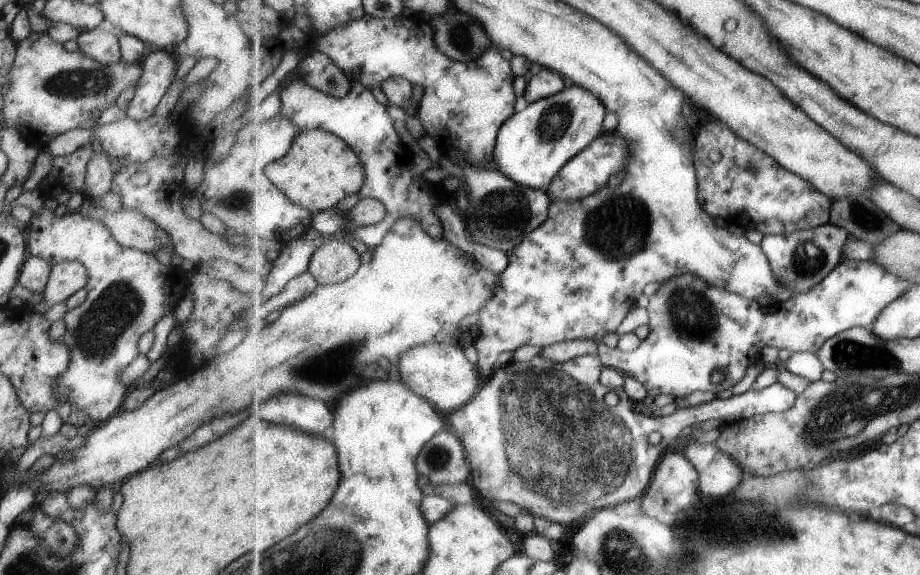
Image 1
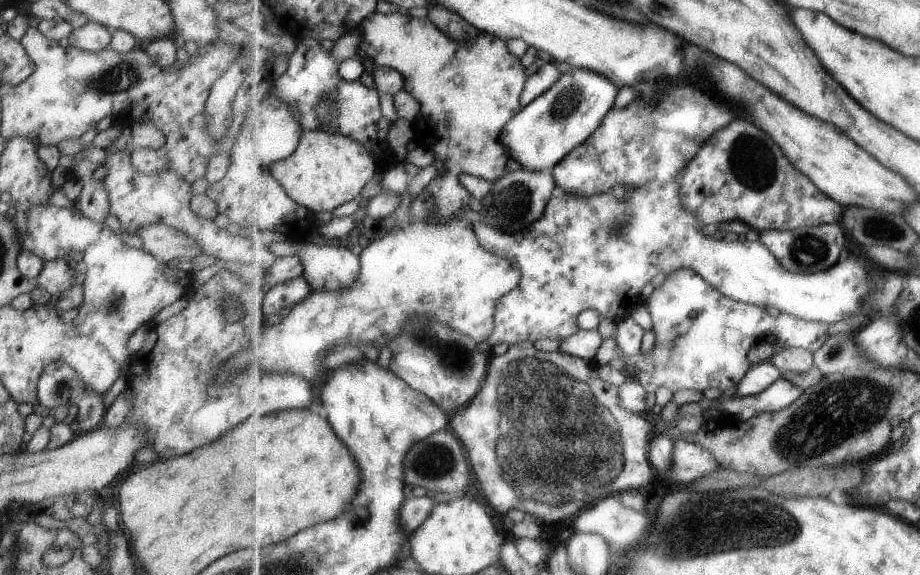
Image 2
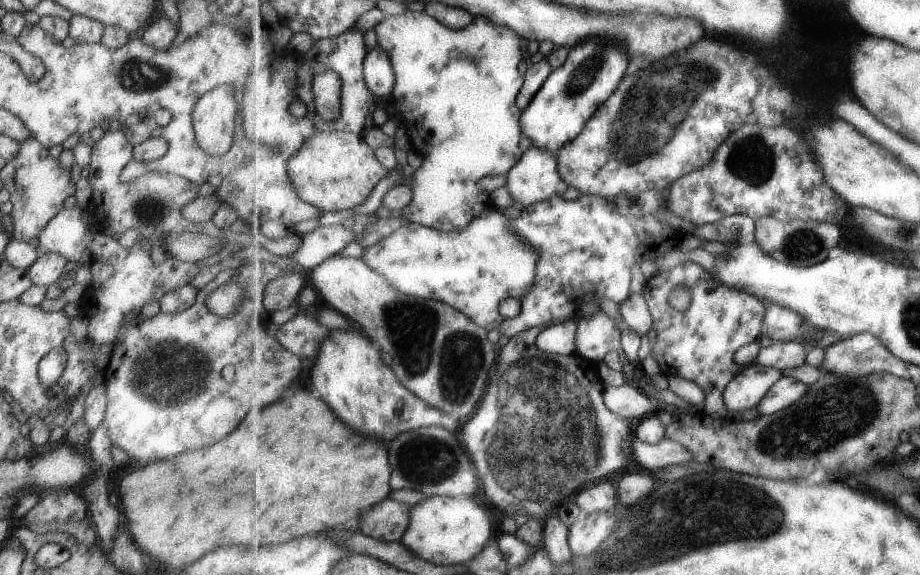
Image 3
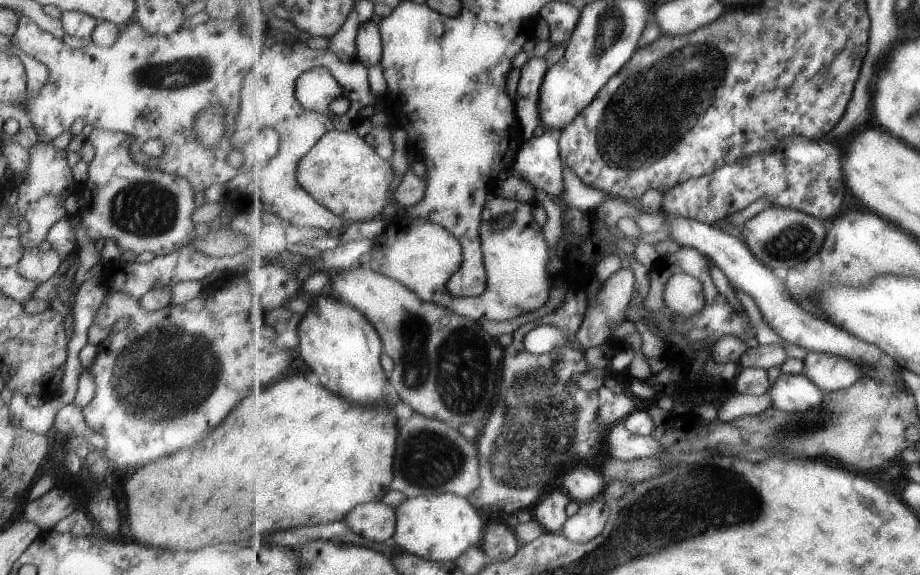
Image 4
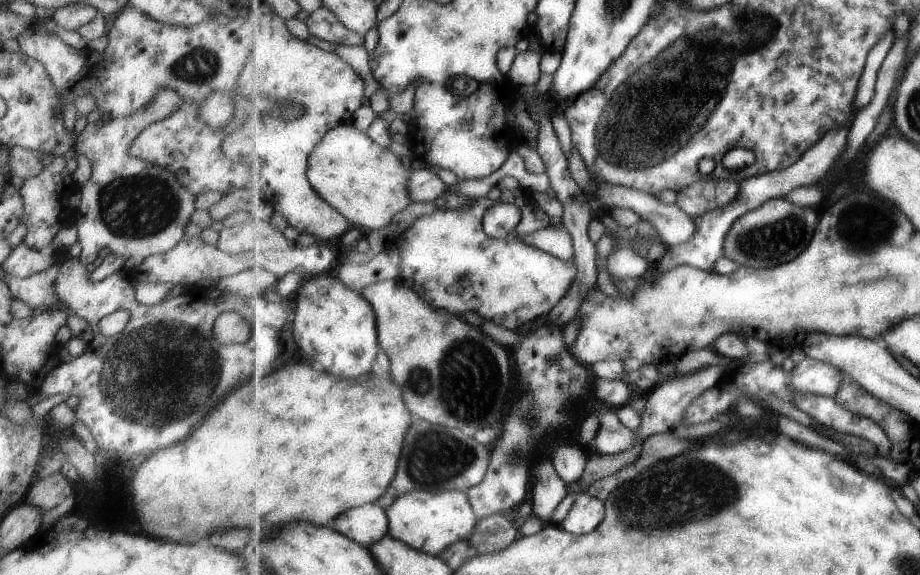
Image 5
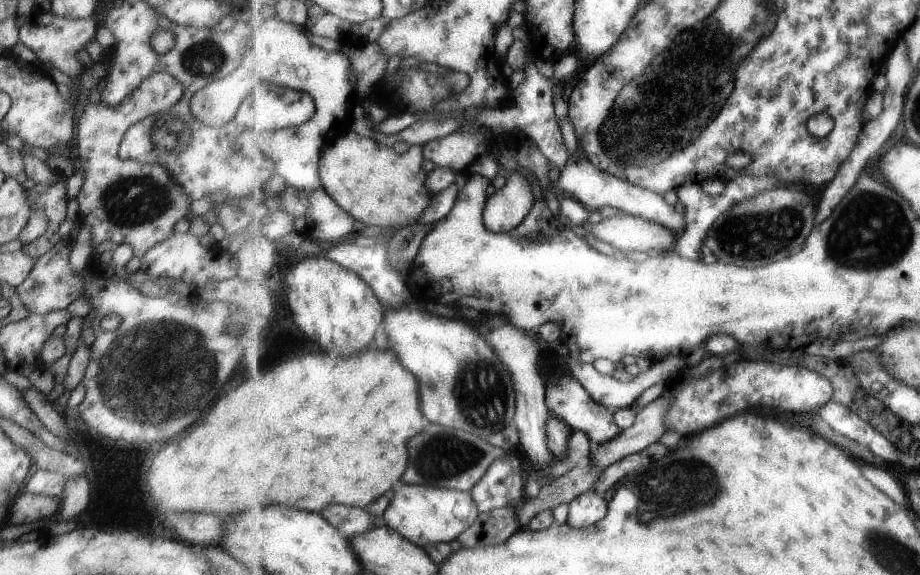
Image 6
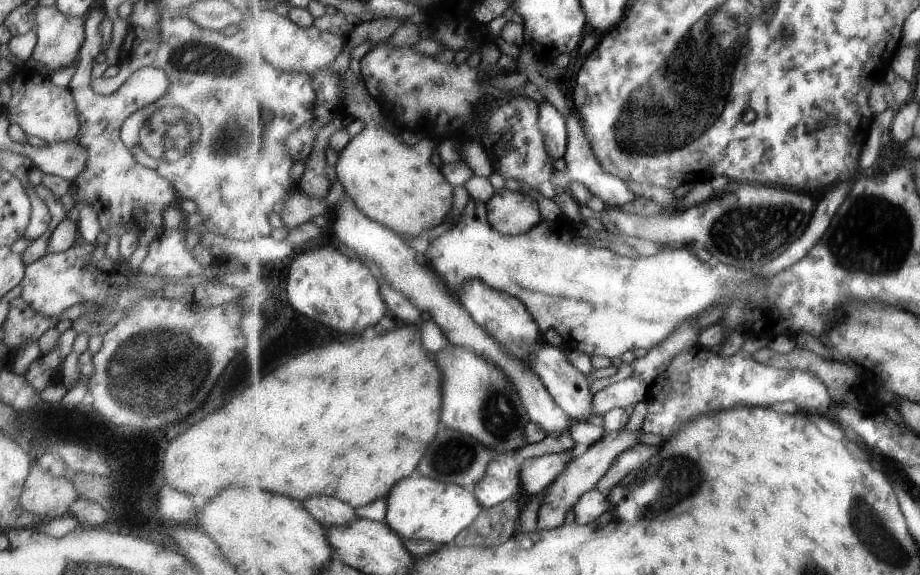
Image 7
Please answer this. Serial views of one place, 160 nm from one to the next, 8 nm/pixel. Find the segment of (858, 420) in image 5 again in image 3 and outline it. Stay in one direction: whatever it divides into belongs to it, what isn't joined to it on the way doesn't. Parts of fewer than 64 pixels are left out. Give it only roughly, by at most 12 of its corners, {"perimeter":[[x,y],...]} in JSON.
{"perimeter":[[782,376],[755,408],[770,415],[799,402],[808,384]]}

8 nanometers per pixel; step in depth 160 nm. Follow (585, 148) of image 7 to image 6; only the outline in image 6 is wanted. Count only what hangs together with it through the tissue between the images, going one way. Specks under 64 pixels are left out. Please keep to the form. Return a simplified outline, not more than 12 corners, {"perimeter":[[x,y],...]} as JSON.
{"perimeter":[[581,149],[553,186],[589,212],[615,207],[678,235],[662,194],[601,170]]}

